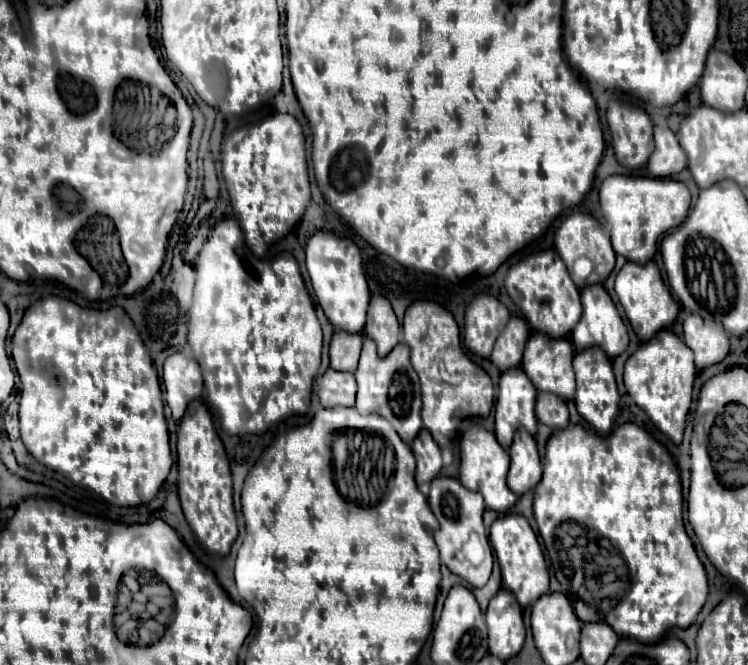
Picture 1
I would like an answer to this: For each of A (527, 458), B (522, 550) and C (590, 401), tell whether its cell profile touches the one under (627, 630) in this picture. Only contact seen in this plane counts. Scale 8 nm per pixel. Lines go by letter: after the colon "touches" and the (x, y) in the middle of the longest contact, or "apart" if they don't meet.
A: touches (541, 475)
B: touches (545, 556)
C: touches (603, 435)

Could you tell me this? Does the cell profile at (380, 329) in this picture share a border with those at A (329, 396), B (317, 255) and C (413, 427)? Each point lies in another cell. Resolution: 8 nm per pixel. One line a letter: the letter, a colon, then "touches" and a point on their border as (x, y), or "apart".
A: apart
B: touches (365, 318)
C: touches (375, 346)

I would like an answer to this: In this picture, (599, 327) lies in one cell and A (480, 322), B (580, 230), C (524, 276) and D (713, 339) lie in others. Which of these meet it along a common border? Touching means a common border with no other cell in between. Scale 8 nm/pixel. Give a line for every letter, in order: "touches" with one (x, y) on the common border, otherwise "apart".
A: apart
B: touches (589, 284)
C: touches (580, 314)
D: apart

